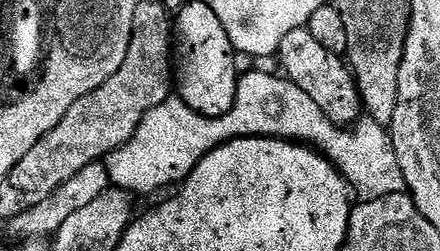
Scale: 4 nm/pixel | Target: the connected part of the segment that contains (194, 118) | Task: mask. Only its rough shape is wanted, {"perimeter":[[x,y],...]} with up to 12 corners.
{"perimeter":[[255,69],[218,118],[169,96],[104,157],[111,187],[176,186],[218,146],[315,148],[361,201],[405,191],[385,125],[330,122]]}

